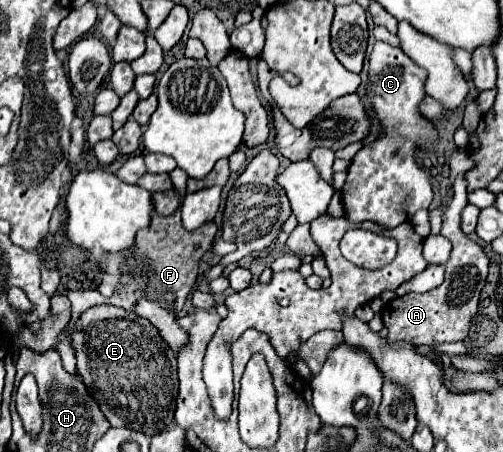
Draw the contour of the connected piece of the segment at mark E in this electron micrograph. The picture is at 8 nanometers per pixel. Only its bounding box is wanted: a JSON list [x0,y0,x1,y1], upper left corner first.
[68,306,178,436]

